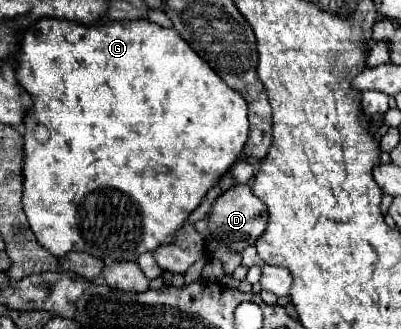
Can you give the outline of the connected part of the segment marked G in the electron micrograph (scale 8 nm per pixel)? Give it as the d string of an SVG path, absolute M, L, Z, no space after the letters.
M42 18L42 32L30 27L22 36L16 76L22 88L34 100L32 108L24 114L24 212L36 240L54 256L64 256L70 250L88 252L100 260L136 260L142 252L152 252L160 244L166 244L170 236L184 224L188 214L200 204L212 184L242 156L242 148L248 140L248 114L246 100L238 96L216 72L178 36L174 28L162 28L144 18L140 20L100 20L94 24Z

